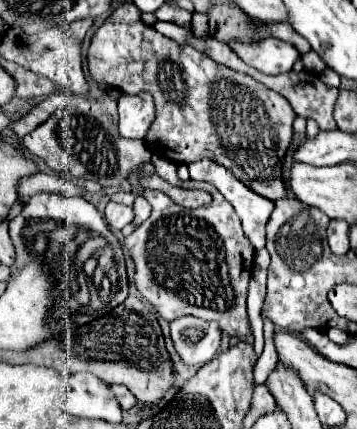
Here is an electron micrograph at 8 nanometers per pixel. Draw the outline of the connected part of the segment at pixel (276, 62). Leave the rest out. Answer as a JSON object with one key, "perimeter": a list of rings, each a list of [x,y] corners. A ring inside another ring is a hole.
{"perimeter":[[[263,38],[259,42],[229,42],[229,46],[243,62],[265,74],[289,72],[299,58],[299,52],[279,38]]]}

